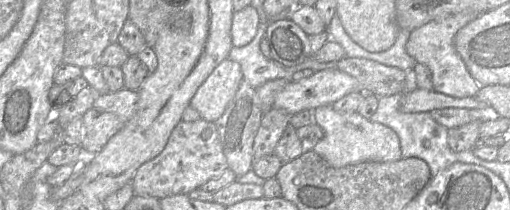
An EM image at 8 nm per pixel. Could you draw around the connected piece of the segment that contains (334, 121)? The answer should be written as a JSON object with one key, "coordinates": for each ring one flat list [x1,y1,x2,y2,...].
{"coordinates":[[331,105,321,106,313,111,313,122,321,127,324,136,312,147,312,151,335,168,367,161,392,162,402,158,396,132,357,112,338,112]]}

